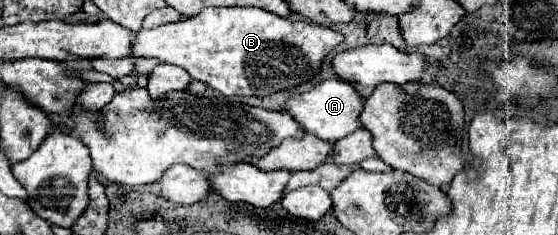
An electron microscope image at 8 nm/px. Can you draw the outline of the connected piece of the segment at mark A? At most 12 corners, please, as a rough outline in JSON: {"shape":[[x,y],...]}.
{"shape":[[344,80],[296,94],[286,110],[326,142],[364,128],[364,96]]}

